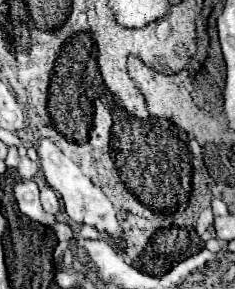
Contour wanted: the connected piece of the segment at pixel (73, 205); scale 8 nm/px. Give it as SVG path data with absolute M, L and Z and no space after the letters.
M42 139L40 145L38 145L38 157L40 157L40 167L44 171L44 177L48 181L48 185L62 197L64 201L64 207L66 207L66 215L70 217L72 223L78 223L78 225L90 225L102 233L108 233L112 241L120 243L124 241L124 229L118 221L118 215L116 215L116 209L114 205L110 203L110 199L104 195L104 191L100 187L96 187L84 173L82 169L70 161L52 141L48 139Z

